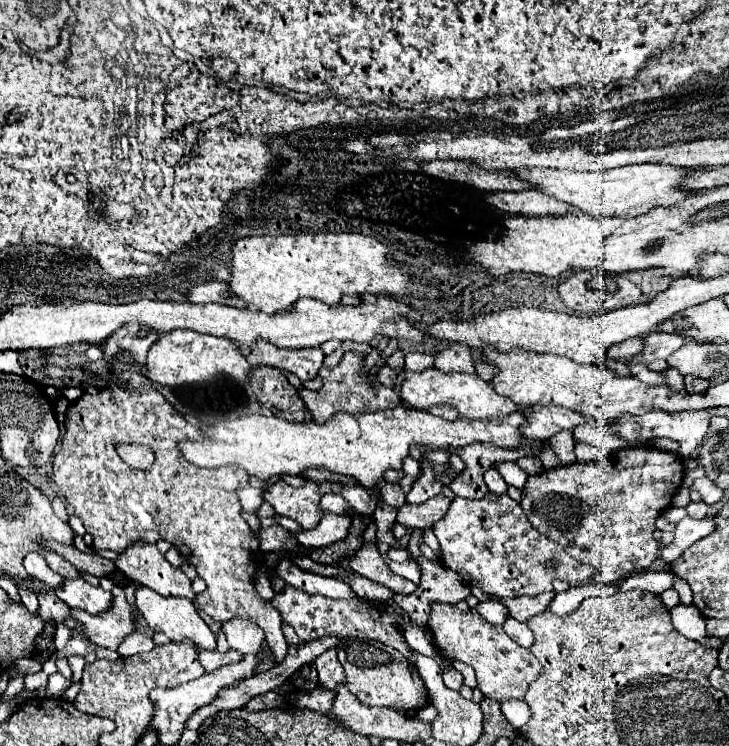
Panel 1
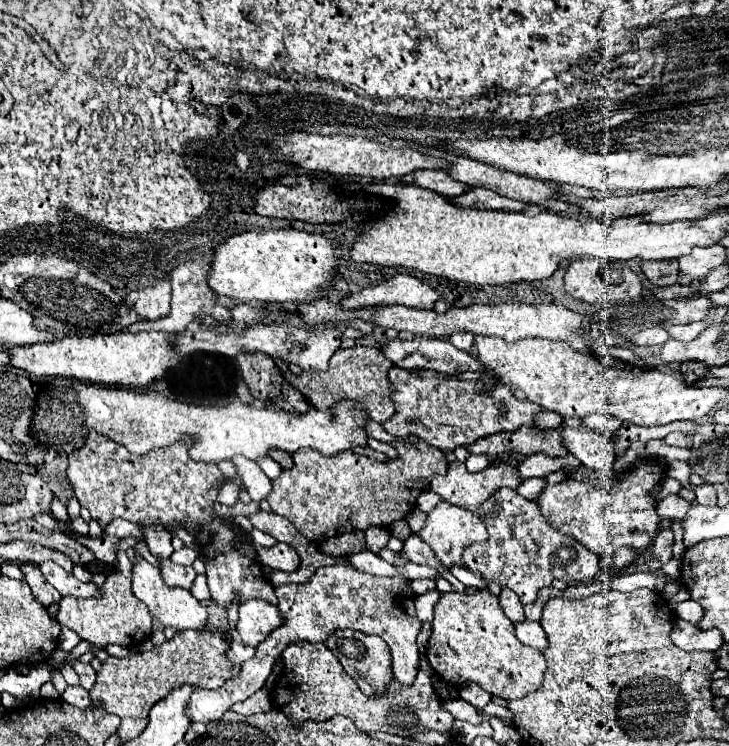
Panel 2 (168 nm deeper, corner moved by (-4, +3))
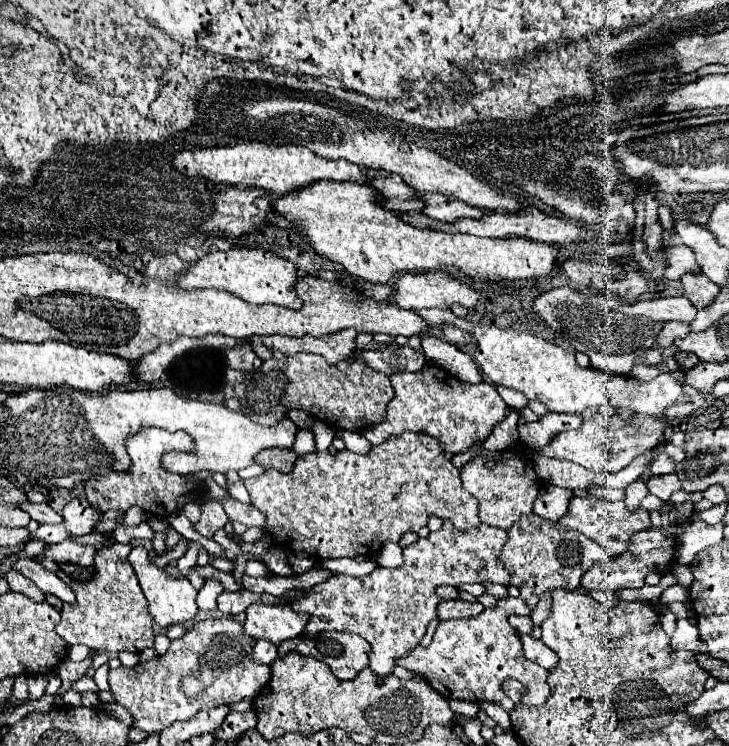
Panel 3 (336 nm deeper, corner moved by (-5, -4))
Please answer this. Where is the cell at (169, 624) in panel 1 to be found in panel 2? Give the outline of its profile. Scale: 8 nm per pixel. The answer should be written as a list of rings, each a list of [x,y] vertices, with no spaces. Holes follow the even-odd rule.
[[[137,556],[137,562],[133,564],[133,594],[137,598],[141,598],[141,602],[147,604],[147,608],[153,614],[153,618],[157,618],[163,626],[171,626],[175,630],[189,630],[189,628],[191,630],[203,630],[205,628],[207,612],[199,604],[199,600],[189,590],[185,590],[185,588],[167,586],[165,580],[161,578],[159,568],[151,566],[141,556]]]

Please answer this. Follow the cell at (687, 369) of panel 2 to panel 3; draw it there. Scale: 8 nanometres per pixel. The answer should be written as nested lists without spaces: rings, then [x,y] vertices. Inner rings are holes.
[[[678,351],[678,353],[674,355],[674,359],[676,359],[676,363],[680,365],[680,371],[690,371],[690,367],[694,367],[694,365],[700,361],[696,355],[692,355],[692,353],[682,353],[682,351]]]

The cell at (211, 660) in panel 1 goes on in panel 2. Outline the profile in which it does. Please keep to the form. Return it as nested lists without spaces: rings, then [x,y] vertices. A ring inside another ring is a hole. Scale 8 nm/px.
[[[233,638],[233,640],[231,640],[231,648],[229,648],[229,652],[227,652],[227,658],[229,658],[233,664],[243,664],[243,662],[247,662],[253,654],[255,654],[255,648],[243,644],[239,638]]]

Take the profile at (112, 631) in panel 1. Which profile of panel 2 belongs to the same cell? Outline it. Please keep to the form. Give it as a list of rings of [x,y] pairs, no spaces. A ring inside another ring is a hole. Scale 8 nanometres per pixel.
[[[127,536],[117,544],[117,562],[115,562],[115,572],[105,578],[105,582],[99,586],[99,596],[97,598],[63,598],[59,602],[59,612],[57,612],[57,622],[73,632],[81,640],[91,642],[93,646],[105,648],[109,644],[119,644],[125,648],[133,648],[137,642],[141,642],[145,636],[151,634],[151,614],[141,600],[133,596],[131,590],[131,560],[127,558],[127,548],[135,546],[139,540],[135,536]]]

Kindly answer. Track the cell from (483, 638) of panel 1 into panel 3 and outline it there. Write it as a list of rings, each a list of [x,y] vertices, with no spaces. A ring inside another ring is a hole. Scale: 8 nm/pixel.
[[[504,597],[498,599],[494,607],[486,607],[476,617],[440,621],[432,637],[432,643],[426,649],[418,645],[414,651],[410,651],[406,659],[398,659],[398,665],[410,671],[418,671],[446,699],[464,699],[474,703],[490,701],[510,711],[514,709],[514,703],[502,691],[502,685],[506,679],[516,679],[526,687],[522,701],[528,707],[542,705],[550,695],[550,687],[546,683],[548,671],[544,667],[538,667],[534,661],[528,661],[522,655],[520,637],[508,623],[508,617],[512,613],[530,615],[526,603],[520,597],[518,599]]]

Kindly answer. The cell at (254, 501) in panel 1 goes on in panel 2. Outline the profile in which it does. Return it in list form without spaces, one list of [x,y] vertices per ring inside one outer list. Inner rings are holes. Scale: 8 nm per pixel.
[[[235,478],[231,482],[225,482],[217,494],[217,502],[221,504],[227,504],[227,506],[233,506],[237,500],[239,500],[239,490],[241,490],[241,480]]]

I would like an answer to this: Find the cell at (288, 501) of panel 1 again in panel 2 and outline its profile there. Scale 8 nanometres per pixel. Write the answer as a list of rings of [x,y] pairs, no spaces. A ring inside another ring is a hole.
[[[417,440],[417,442],[391,442],[391,446],[397,450],[397,458],[391,458],[391,460],[387,460],[387,462],[379,462],[379,460],[371,460],[371,458],[367,458],[367,456],[359,456],[359,454],[355,454],[355,452],[339,452],[339,454],[335,454],[335,456],[323,456],[321,452],[317,452],[317,450],[313,450],[313,448],[301,448],[301,450],[297,450],[297,452],[293,452],[291,456],[293,456],[293,468],[289,468],[289,470],[283,470],[275,480],[271,480],[271,486],[273,486],[273,490],[269,492],[269,496],[267,496],[267,502],[269,502],[269,506],[271,506],[271,510],[275,512],[275,514],[279,514],[279,516],[285,516],[287,520],[291,520],[291,524],[307,538],[307,540],[311,540],[311,542],[323,542],[323,540],[329,540],[331,536],[335,536],[335,534],[345,534],[345,532],[355,532],[355,530],[361,530],[361,532],[365,532],[369,526],[379,526],[379,528],[389,528],[395,520],[401,520],[401,518],[405,518],[407,516],[407,512],[409,510],[413,510],[415,508],[415,504],[417,504],[417,498],[419,498],[419,494],[421,492],[425,492],[427,488],[429,488],[429,484],[431,484],[431,478],[433,476],[437,476],[437,474],[447,474],[447,468],[449,468],[449,462],[447,462],[447,458],[445,458],[445,454],[439,450],[439,448],[433,448],[433,446],[429,446],[425,440]]]

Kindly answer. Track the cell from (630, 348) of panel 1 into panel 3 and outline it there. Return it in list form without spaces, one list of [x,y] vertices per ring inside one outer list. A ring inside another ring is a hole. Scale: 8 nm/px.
[[[674,321],[666,323],[666,325],[664,325],[664,329],[660,331],[660,335],[656,337],[658,347],[662,347],[662,349],[670,347],[670,345],[672,345],[676,339],[686,337],[686,335],[690,333],[688,329],[690,329],[690,327],[688,327],[688,325],[682,325],[682,323],[674,323]]]

